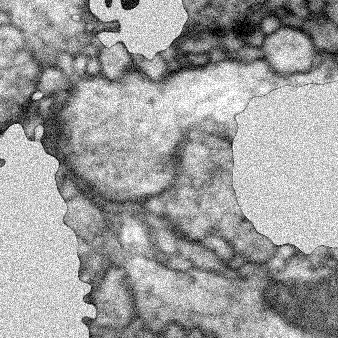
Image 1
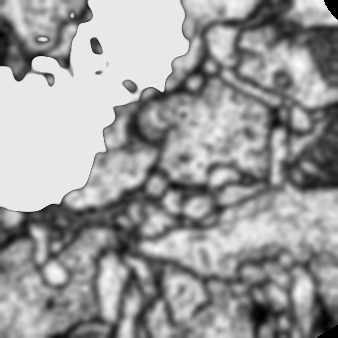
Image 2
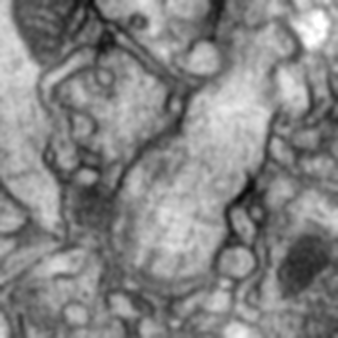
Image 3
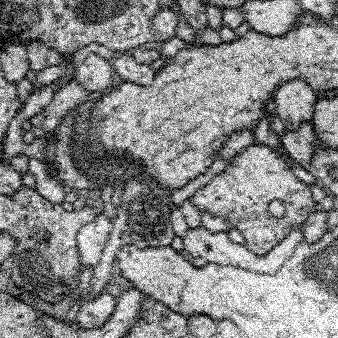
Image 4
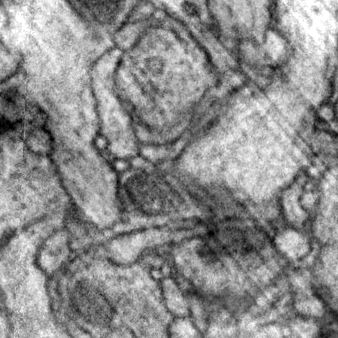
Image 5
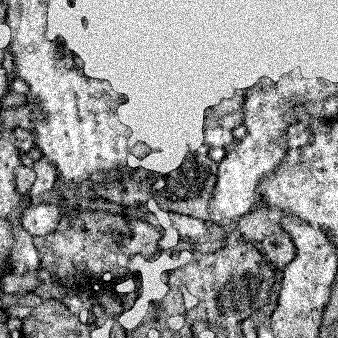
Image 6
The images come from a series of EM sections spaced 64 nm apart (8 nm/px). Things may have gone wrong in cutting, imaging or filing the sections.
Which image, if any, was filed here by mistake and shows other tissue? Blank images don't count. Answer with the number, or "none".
none

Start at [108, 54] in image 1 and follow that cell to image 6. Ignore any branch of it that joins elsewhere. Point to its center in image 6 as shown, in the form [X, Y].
[39, 219]

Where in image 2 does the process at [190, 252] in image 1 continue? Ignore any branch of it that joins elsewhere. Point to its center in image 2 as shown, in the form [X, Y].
[233, 193]

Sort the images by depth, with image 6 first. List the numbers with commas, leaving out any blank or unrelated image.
6, 5, 4, 3, 2, 1

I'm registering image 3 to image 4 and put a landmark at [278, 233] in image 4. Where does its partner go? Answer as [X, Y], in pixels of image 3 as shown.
[79, 75]

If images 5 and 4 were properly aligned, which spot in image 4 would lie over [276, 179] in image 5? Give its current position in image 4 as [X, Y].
[163, 86]

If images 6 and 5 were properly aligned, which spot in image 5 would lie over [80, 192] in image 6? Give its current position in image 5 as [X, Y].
[255, 213]

